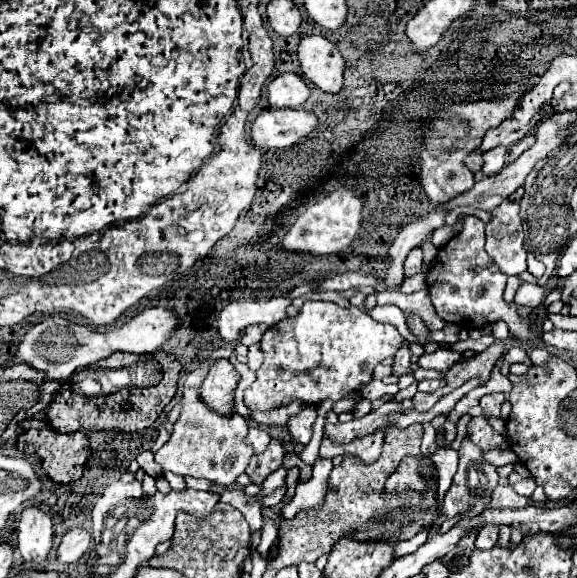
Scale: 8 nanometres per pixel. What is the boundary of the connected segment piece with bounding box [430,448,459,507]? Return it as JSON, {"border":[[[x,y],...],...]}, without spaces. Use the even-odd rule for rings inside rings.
{"border":[[[440,448],[431,456],[437,471],[437,501],[442,505],[445,492],[450,488],[453,477],[457,472],[459,455],[452,448]]]}

